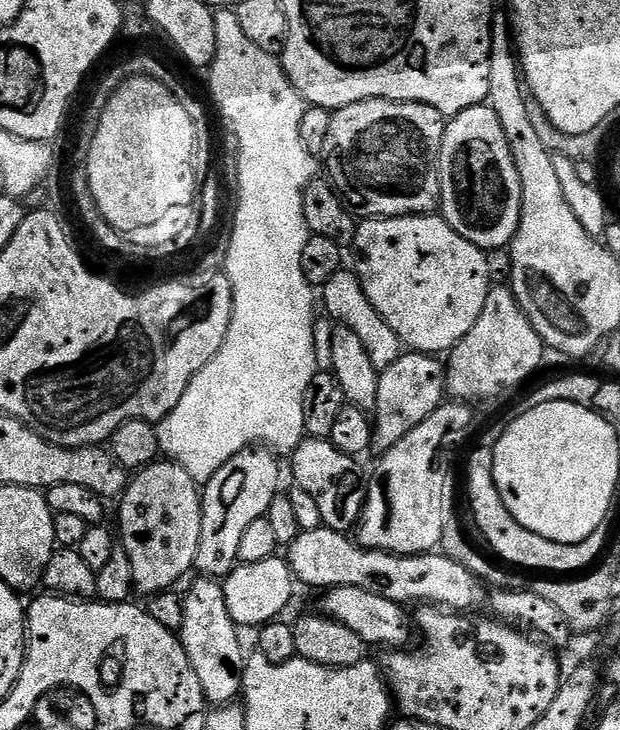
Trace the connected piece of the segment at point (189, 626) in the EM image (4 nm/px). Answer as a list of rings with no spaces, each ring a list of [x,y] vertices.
[[[200,576],[189,586],[188,592],[183,593],[183,598],[178,639],[190,666],[194,666],[194,674],[198,674],[198,686],[202,686],[202,694],[209,705],[231,704],[242,692],[246,651],[240,645],[238,625],[230,618],[230,610],[226,610],[224,585],[211,576]]]

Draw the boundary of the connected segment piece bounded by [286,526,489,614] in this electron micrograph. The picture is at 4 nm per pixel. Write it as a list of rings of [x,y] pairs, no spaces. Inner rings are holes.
[[[321,526],[318,530],[300,532],[294,542],[287,545],[286,559],[293,577],[312,588],[327,590],[342,586],[358,586],[358,590],[370,590],[370,594],[382,594],[398,604],[412,606],[415,600],[425,605],[439,606],[445,610],[472,614],[488,600],[489,589],[475,576],[442,554],[423,556],[395,556],[389,552],[376,552],[373,548],[361,548],[355,539],[345,533]]]

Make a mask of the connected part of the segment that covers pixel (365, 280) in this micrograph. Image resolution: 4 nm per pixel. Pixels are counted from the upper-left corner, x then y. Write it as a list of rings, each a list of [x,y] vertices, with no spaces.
[[[440,214],[361,219],[356,226],[356,241],[352,243],[351,251],[356,252],[354,271],[362,282],[362,290],[366,290],[366,298],[370,298],[370,306],[386,318],[386,326],[398,334],[405,349],[413,352],[451,352],[478,322],[482,306],[486,306],[488,290],[493,287],[485,249],[462,238],[462,234],[455,232]]]

